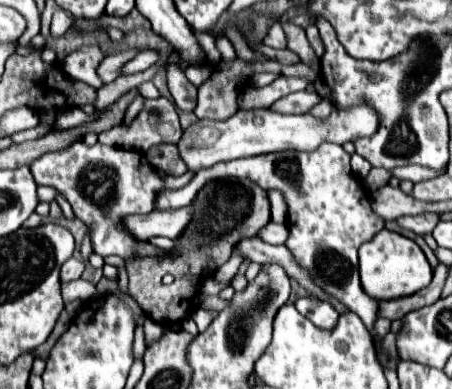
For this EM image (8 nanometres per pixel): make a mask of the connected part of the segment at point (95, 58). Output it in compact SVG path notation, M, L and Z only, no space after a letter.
M80 48L62 60L62 68L70 78L86 82L92 88L100 88L104 82L98 78L96 68L102 58L104 52L98 48Z

